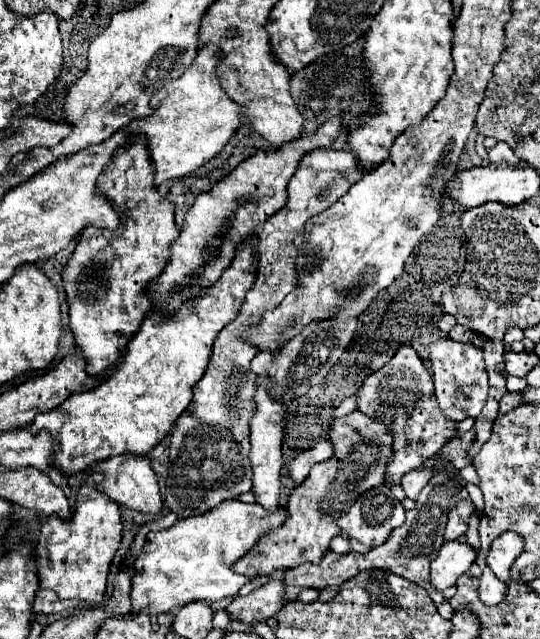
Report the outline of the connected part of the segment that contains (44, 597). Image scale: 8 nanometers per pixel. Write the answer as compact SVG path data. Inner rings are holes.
M40 589L36 599L34 599L34 613L54 613L54 611L70 609L76 605L78 605L76 599L62 601L62 599L58 599L58 595L54 595L54 591L42 591Z

